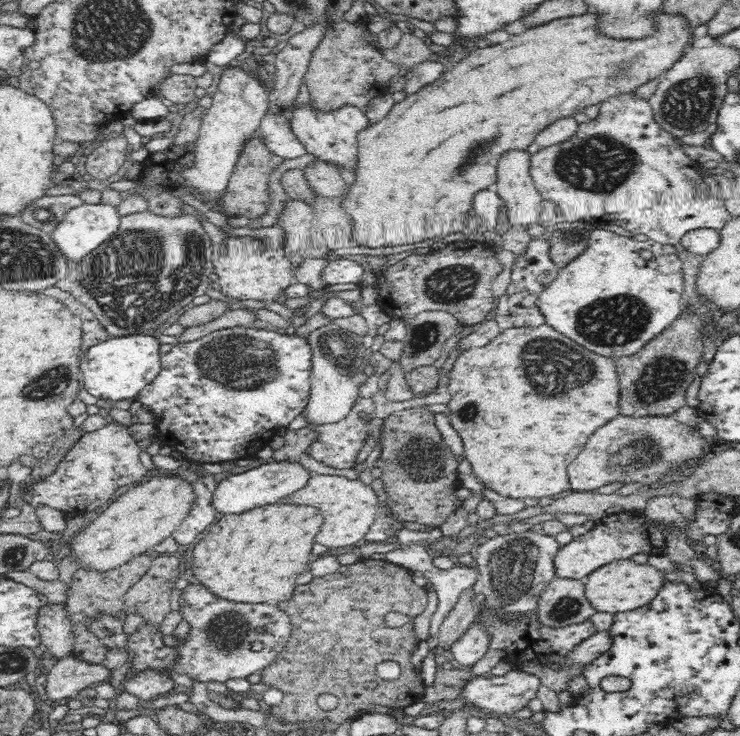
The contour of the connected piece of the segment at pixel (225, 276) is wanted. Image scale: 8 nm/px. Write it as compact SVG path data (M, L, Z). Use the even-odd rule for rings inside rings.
M227 238L220 256L213 259L213 272L218 276L221 291L238 300L272 301L294 281L294 272L286 256L265 251L258 238Z

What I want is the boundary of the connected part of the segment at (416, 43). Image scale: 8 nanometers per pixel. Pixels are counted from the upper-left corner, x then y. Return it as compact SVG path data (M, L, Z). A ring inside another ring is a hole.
M404 33L402 40L398 42L398 46L392 50L384 50L384 55L399 66L403 64L408 68L412 68L419 62L434 56L432 48L412 33Z

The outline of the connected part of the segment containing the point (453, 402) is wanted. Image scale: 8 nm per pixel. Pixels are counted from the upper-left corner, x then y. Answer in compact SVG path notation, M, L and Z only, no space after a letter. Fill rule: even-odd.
M546 323L509 328L484 346L464 349L447 377L450 395L447 418L462 436L464 456L486 490L492 490L506 500L556 498L558 494L570 491L568 466L582 452L594 430L608 424L608 420L620 412L615 359L574 344ZM538 368L548 368L558 384L546 384L546 376L538 376Z

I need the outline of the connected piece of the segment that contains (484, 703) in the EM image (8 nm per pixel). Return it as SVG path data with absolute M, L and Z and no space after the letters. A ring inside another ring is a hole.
M512 670L505 676L474 676L464 680L459 695L466 705L514 717L530 706L540 685L538 677Z

